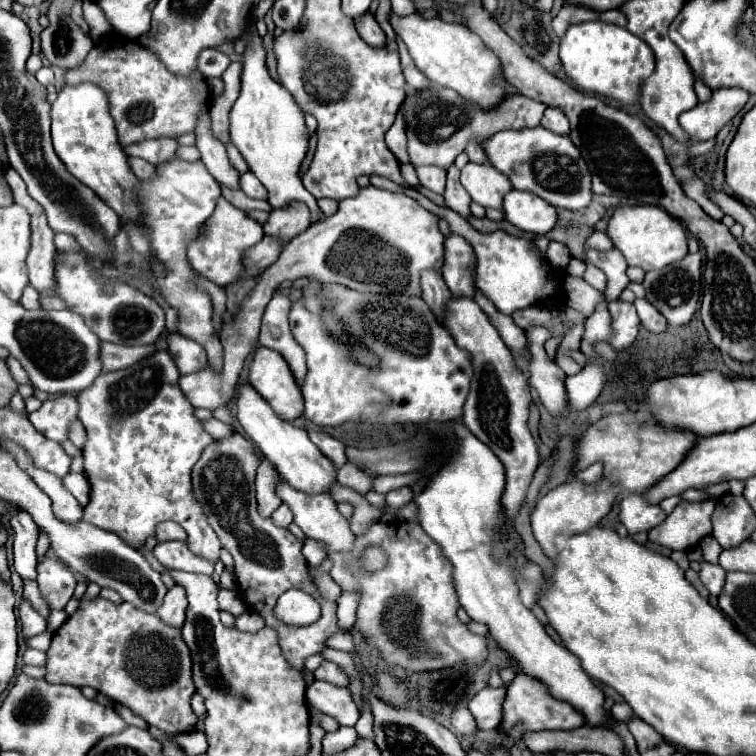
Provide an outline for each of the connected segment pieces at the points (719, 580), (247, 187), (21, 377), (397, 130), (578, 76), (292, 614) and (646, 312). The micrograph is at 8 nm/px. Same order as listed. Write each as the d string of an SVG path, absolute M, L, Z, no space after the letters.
M702 562L700 564L700 580L704 582L704 586L710 590L712 596L718 596L722 586L724 586L724 576L726 572L722 570L722 566L718 564L710 564L710 562Z
M252 172L242 174L242 192L248 194L250 198L260 198L260 200L268 198L268 190L264 188L264 184Z
M12 356L6 358L6 364L8 364L8 370L16 382L26 382L26 372L22 372L22 366L16 358L12 358Z
M400 110L394 124L390 126L388 134L386 134L386 144L392 150L392 154L396 156L396 160L400 164L408 164L408 150L406 150L406 120L404 120L404 112Z
M602 20L574 24L560 42L560 60L566 76L584 92L614 98L622 104L634 104L640 98L640 86L652 76L656 62L652 48L630 34L626 28Z
M288 590L278 598L274 616L290 628L310 626L320 618L320 606L300 590Z
M636 298L634 306L636 306L638 316L640 316L640 322L642 322L642 326L646 330L658 334L658 332L664 332L668 328L666 318L654 306L650 306L650 302L646 298Z

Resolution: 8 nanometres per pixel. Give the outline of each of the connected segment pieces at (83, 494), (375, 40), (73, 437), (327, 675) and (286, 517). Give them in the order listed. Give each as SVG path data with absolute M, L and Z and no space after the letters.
M66 474L62 478L62 484L68 492L72 492L72 496L78 498L78 502L84 502L86 504L86 498L88 498L88 492L90 492L90 484L86 482L86 476L84 474Z
M366 12L358 18L354 18L354 24L356 24L356 30L362 36L362 40L366 40L370 46L384 46L386 36L384 36L382 28L378 26L372 12Z
M76 418L70 422L68 426L68 440L74 444L74 446L82 446L82 438L84 438L84 430L82 430L82 422Z
M325 661L313 674L316 679L328 681L337 686L349 685L348 677L342 668L330 661Z
M282 504L282 506L272 514L272 522L274 522L276 526L286 528L286 526L292 522L292 512L290 512L290 508L288 508L286 504Z

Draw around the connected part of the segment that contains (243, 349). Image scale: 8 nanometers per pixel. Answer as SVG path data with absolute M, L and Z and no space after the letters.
M376 186L362 188L358 196L342 200L334 216L312 224L306 232L298 234L284 246L278 262L264 270L256 288L252 288L250 294L242 300L234 320L230 324L222 324L222 368L214 370L210 364L206 364L198 372L180 376L180 388L194 408L216 410L228 406L234 400L244 360L258 342L264 308L282 280L312 276L318 282L342 284L358 292L408 292L410 296L420 296L420 270L430 266L440 270L442 262L444 234L438 230L438 216L422 208L406 194L382 190Z

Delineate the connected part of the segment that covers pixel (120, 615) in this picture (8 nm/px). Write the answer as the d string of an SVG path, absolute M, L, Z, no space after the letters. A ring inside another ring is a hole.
M82 596L78 602L78 610L72 616L68 616L68 620L56 630L52 638L52 644L46 652L46 670L48 682L90 686L100 694L128 706L134 714L142 716L150 726L156 726L168 734L196 730L198 718L194 716L190 706L190 698L196 692L192 682L192 658L186 642L182 640L180 630L168 626L156 614L146 614L144 610L138 610L128 602L114 604L100 596L96 598ZM156 678L162 680L162 686L156 684Z

